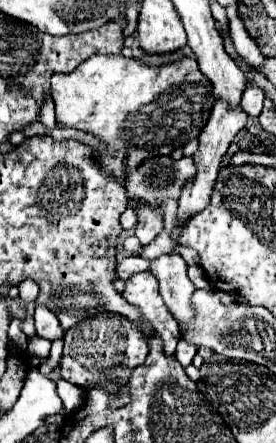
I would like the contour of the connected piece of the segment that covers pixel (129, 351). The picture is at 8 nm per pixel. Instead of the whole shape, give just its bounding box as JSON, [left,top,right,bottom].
[61,312,149,394]

